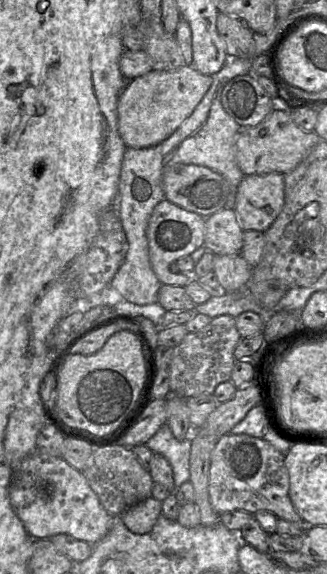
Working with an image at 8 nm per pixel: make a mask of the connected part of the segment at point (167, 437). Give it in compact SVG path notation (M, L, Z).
M163 424L145 445L170 463L175 488L190 480L190 438L177 440L170 427Z

